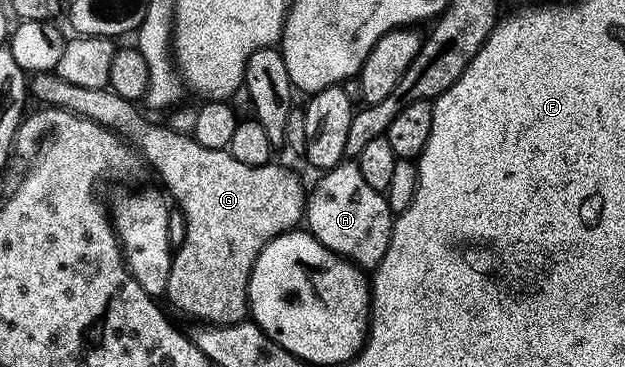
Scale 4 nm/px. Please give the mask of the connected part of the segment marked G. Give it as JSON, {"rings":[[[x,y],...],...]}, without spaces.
{"rings":[[[54,72],[31,74],[29,78],[29,94],[47,108],[66,110],[79,114],[82,118],[101,124],[106,130],[114,130],[120,136],[132,138],[134,149],[159,173],[163,181],[162,189],[169,195],[170,201],[177,205],[178,213],[183,216],[183,242],[174,251],[169,268],[169,284],[165,295],[175,310],[180,310],[187,318],[195,318],[196,323],[212,326],[228,326],[234,322],[242,322],[248,317],[247,285],[253,272],[253,264],[257,256],[277,236],[294,230],[304,221],[307,194],[305,186],[291,170],[283,166],[268,164],[254,166],[241,164],[241,160],[233,160],[228,149],[205,148],[197,144],[190,133],[178,134],[167,126],[158,126],[150,122],[136,103],[117,96],[110,88],[80,88],[77,84],[69,84],[61,80]]]}

